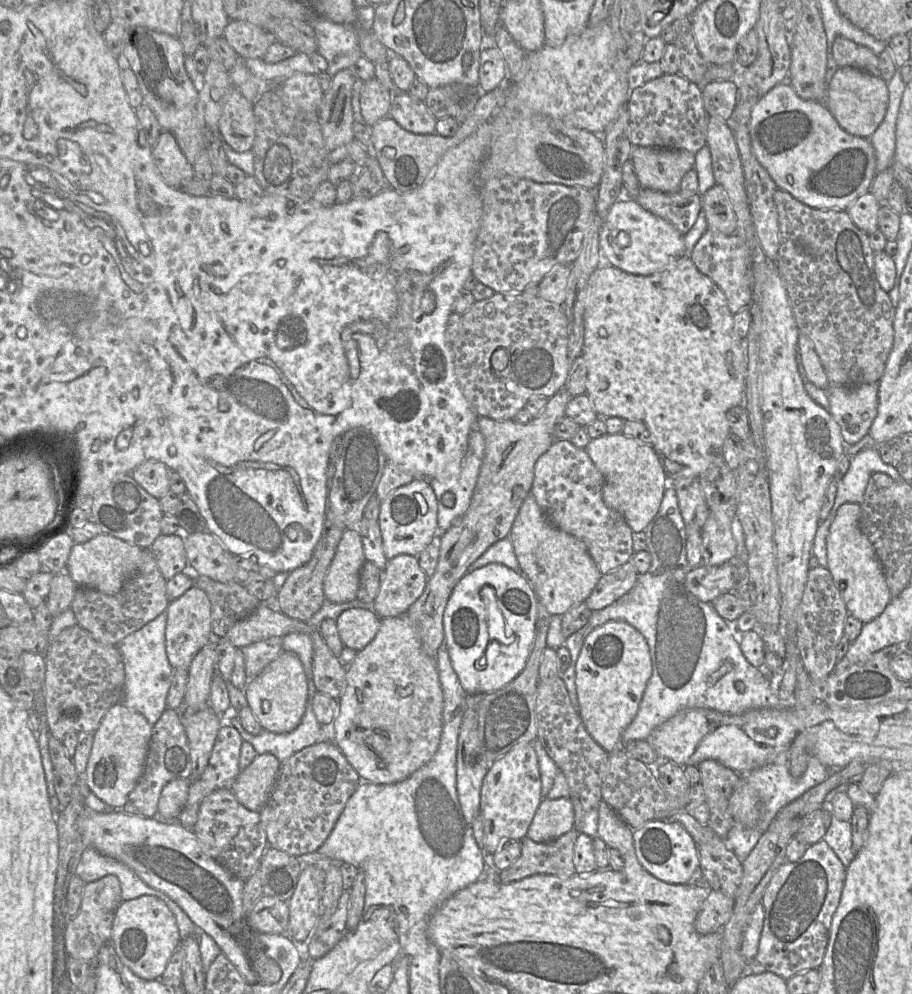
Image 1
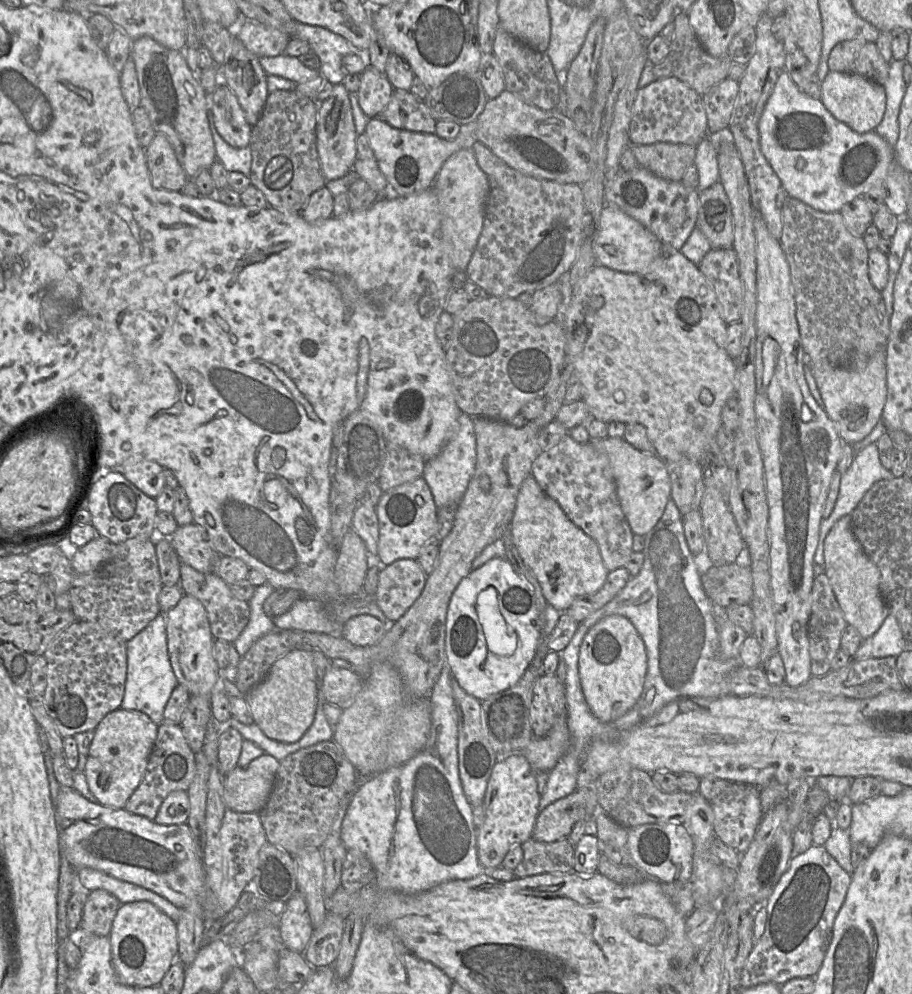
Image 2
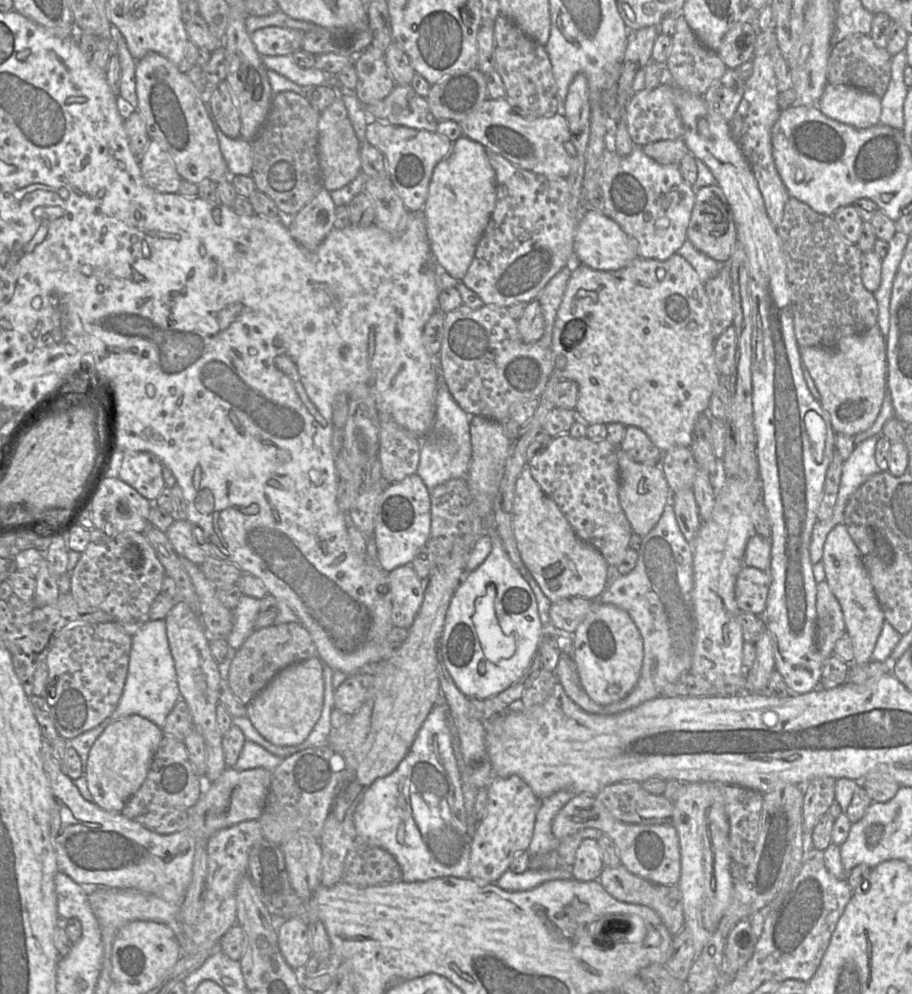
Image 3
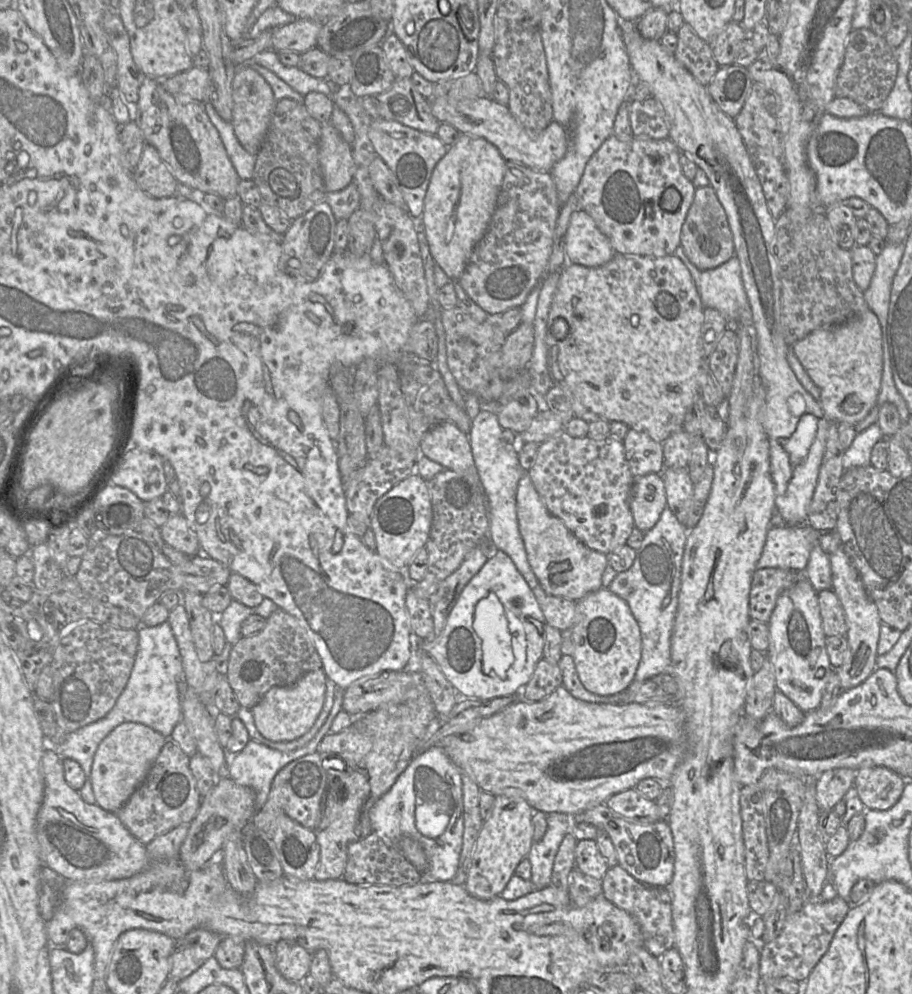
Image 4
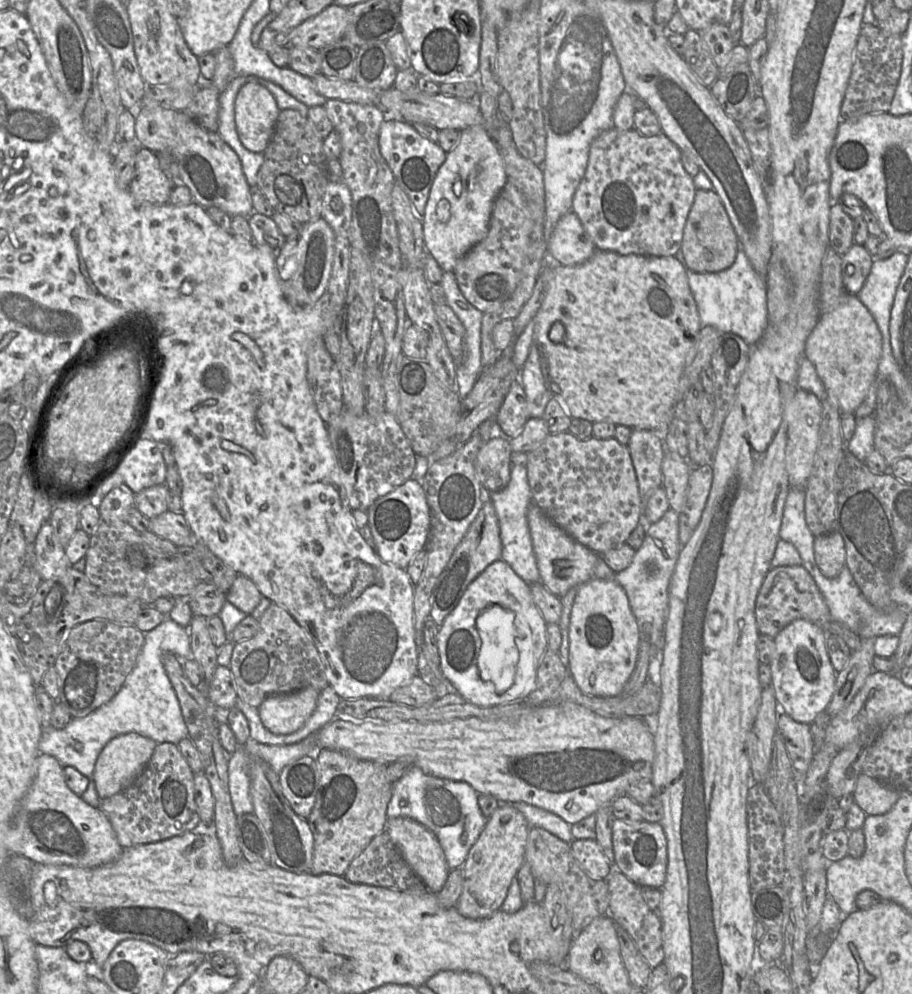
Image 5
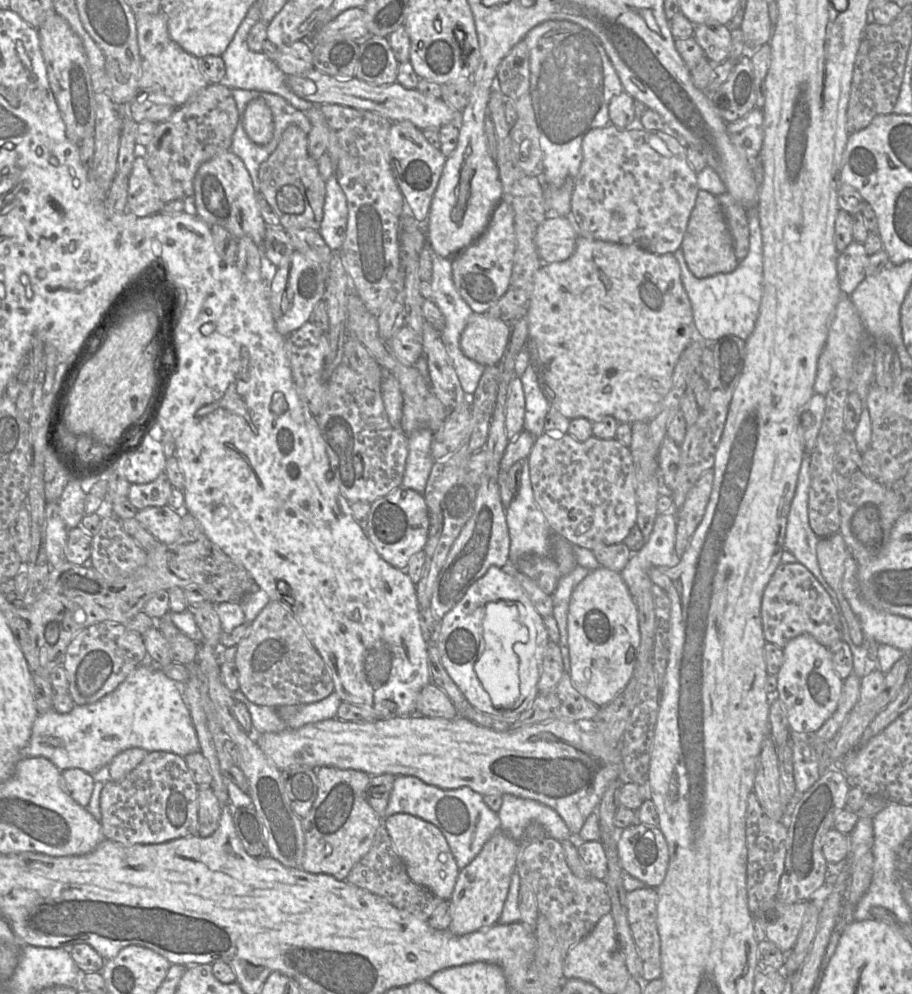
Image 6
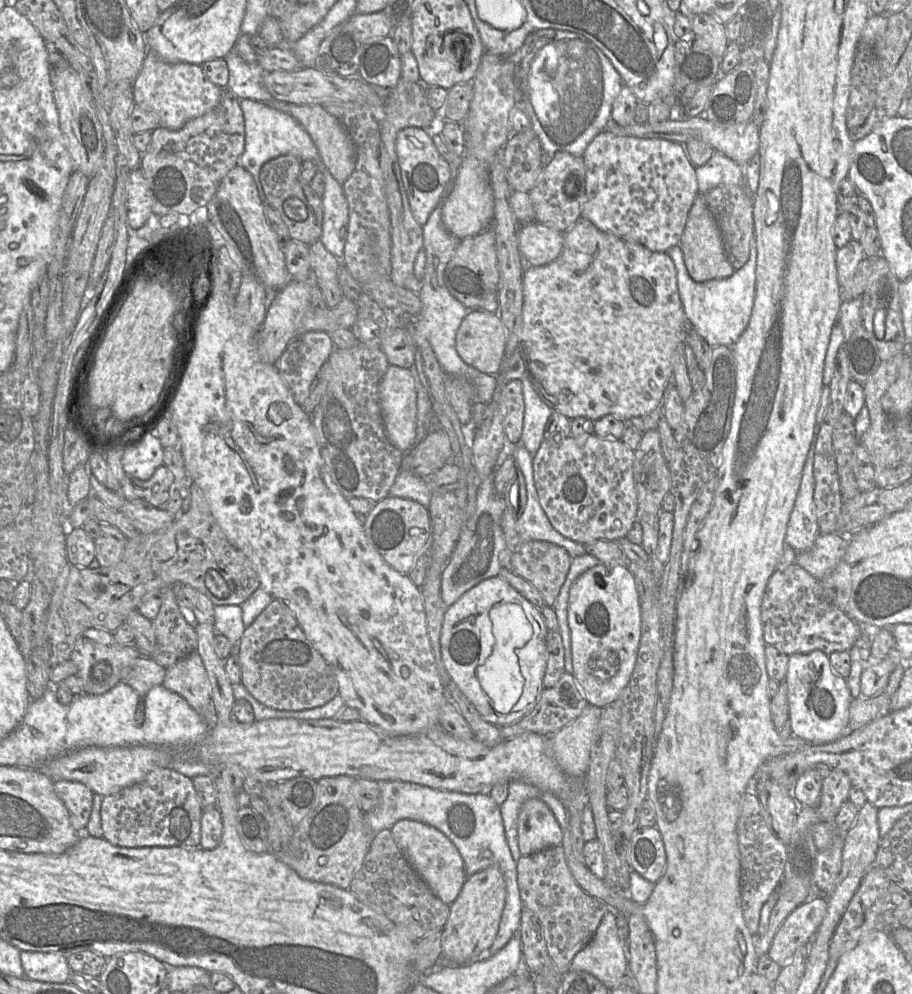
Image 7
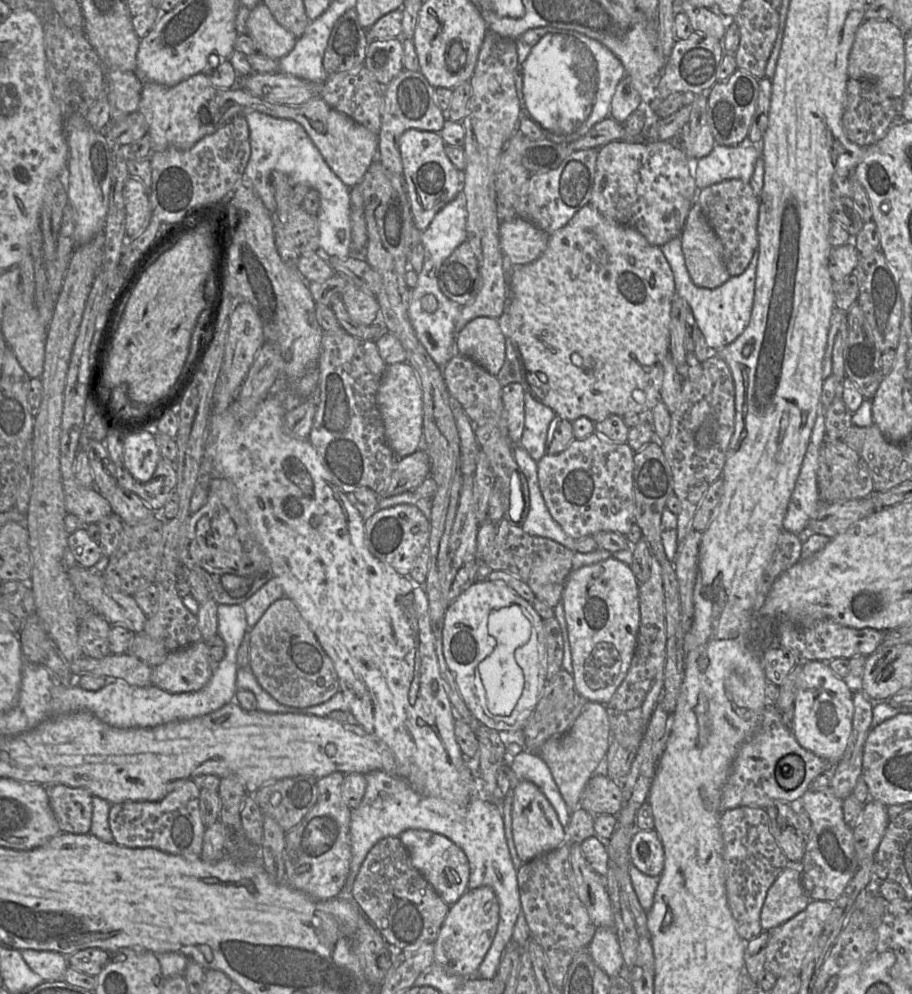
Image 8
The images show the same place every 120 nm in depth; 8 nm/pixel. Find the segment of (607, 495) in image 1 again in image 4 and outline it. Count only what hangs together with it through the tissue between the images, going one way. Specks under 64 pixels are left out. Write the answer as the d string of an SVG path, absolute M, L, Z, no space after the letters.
M650 473L634 479L629 499L634 525L647 532L658 522L667 506L664 481L661 474Z

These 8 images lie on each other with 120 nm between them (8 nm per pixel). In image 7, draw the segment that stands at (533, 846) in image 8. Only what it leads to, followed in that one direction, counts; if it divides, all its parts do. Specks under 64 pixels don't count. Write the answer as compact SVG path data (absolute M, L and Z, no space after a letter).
M532 798L526 800L518 814L518 846L522 856L561 845L563 831L545 802Z

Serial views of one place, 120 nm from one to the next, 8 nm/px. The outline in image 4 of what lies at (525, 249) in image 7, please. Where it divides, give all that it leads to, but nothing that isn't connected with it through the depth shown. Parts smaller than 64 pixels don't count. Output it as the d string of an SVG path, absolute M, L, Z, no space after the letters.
M576 210L571 215L564 238L564 249L567 264L590 268L606 264L615 255L608 238L582 210Z

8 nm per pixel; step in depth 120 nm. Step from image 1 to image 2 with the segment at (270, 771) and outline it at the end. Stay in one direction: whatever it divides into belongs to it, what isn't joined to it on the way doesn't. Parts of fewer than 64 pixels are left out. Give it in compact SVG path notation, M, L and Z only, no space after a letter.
M262 754L245 767L236 766L225 775L224 802L235 812L259 813L274 786L280 762Z

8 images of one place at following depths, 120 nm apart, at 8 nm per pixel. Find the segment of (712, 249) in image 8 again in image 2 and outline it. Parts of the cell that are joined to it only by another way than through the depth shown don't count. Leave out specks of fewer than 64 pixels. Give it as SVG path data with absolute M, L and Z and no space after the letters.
M719 181L699 193L696 227L709 241L712 249L733 248L733 216Z

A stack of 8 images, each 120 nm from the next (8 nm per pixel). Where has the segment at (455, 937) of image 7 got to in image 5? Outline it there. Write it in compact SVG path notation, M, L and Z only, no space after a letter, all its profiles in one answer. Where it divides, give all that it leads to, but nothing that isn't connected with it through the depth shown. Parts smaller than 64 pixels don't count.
M501 803L487 819L463 864L462 891L456 906L462 916L481 919L501 909L512 880L525 862L529 831L526 818L511 803Z

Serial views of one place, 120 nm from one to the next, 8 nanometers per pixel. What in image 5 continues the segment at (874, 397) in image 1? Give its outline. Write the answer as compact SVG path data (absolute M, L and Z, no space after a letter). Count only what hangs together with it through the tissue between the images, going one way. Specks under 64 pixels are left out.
M845 294L835 309L820 315L818 323L805 342L804 357L814 365L828 398L837 405L840 412L854 413L876 379L881 353L882 336L873 316L855 294Z

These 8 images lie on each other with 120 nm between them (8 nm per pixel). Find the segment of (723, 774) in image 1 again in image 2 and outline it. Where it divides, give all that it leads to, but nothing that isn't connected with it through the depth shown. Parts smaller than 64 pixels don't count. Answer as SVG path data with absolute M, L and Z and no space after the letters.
M713 776L700 778L698 791L707 800L713 810L714 834L723 843L739 853L744 853L748 849L764 815L759 789L748 783L733 782Z

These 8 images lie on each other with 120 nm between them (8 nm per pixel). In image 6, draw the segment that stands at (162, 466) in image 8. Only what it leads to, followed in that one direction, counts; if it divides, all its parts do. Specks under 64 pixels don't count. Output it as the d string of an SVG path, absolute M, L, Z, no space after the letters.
M164 472L153 482L131 484L128 499L137 510L162 507L168 505L171 491L172 485Z

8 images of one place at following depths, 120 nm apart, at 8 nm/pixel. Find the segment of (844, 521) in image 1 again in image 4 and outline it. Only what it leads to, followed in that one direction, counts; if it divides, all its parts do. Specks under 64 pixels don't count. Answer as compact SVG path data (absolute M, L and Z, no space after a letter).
M842 547L829 555L832 575L832 590L837 595L844 611L849 652L847 661L837 670L842 691L864 682L876 668L877 647L882 625L878 609L869 597L863 582Z

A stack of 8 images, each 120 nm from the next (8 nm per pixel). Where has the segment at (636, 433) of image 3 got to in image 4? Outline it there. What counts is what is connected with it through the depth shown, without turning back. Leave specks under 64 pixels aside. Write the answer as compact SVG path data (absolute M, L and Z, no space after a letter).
M630 428L623 440L625 448L625 457L629 464L634 478L638 478L650 473L661 474L664 470L664 456L662 443L654 441L648 434L637 432Z

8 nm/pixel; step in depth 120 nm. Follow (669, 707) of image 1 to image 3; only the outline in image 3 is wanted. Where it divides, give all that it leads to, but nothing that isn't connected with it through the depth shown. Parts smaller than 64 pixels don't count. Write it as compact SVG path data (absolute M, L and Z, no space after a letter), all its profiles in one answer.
M670 501L658 523L643 537L634 569L628 574L621 575L596 600L625 610L641 634L643 662L635 687L620 701L608 705L597 704L583 688L572 657L560 654L555 675L567 696L588 713L613 715L657 698L665 686L675 683L683 674L688 673L692 664L696 635L693 588L692 546L678 526Z

